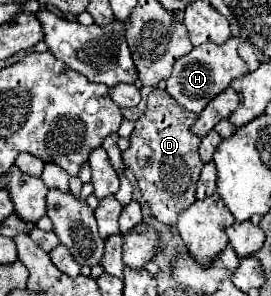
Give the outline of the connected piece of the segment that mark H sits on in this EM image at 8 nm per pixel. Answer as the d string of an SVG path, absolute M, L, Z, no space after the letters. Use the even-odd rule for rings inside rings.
M231 37L223 45L205 43L205 45L193 47L193 51L189 55L175 61L165 89L169 91L169 95L173 95L173 99L177 99L177 103L181 103L181 107L199 115L203 111L205 103L209 103L209 99L213 99L215 95L219 95L219 91L229 87L231 79L247 75L247 63L241 59L241 55L237 51L241 43L243 43L243 39Z

